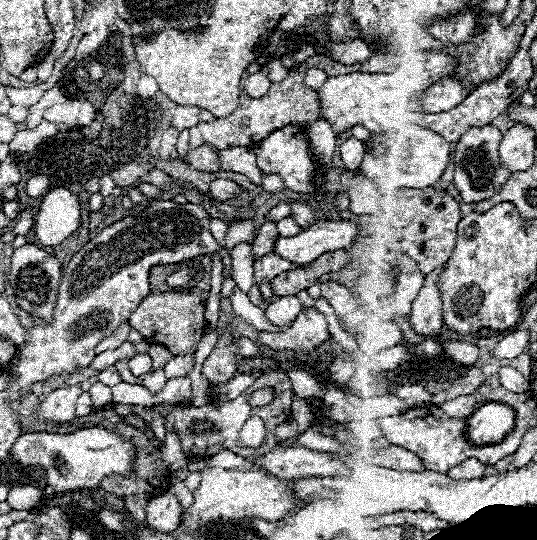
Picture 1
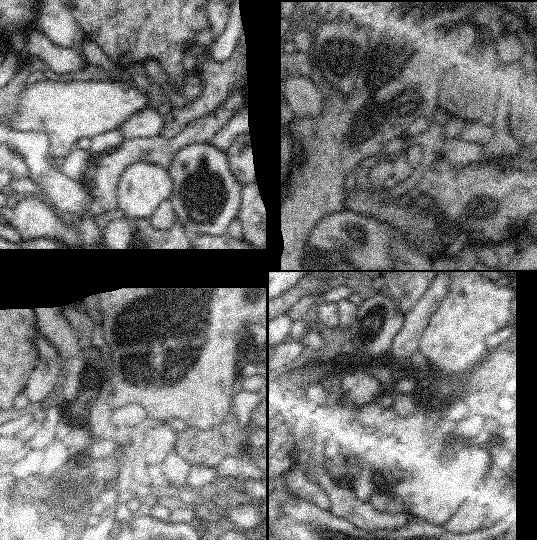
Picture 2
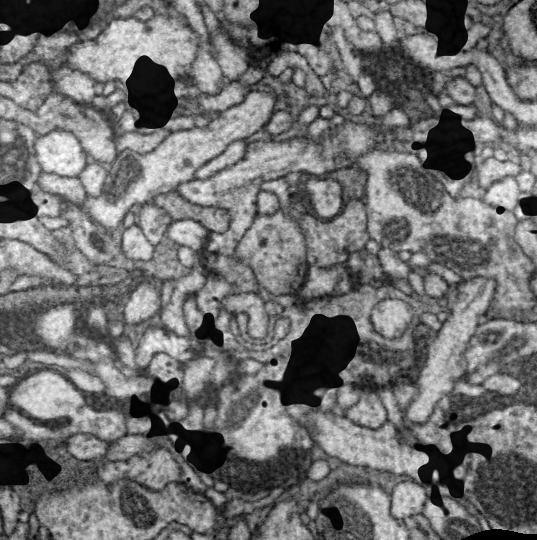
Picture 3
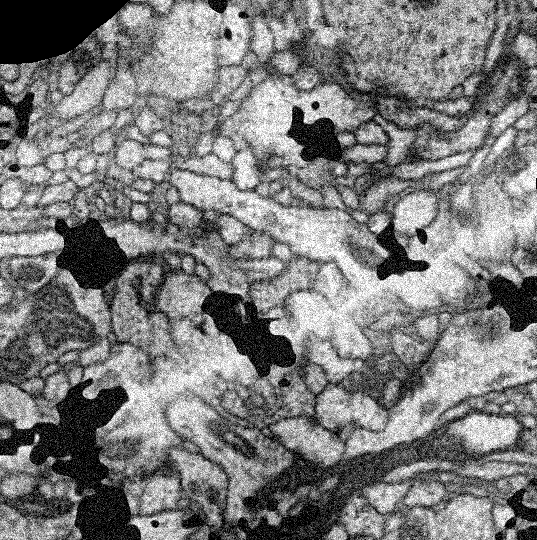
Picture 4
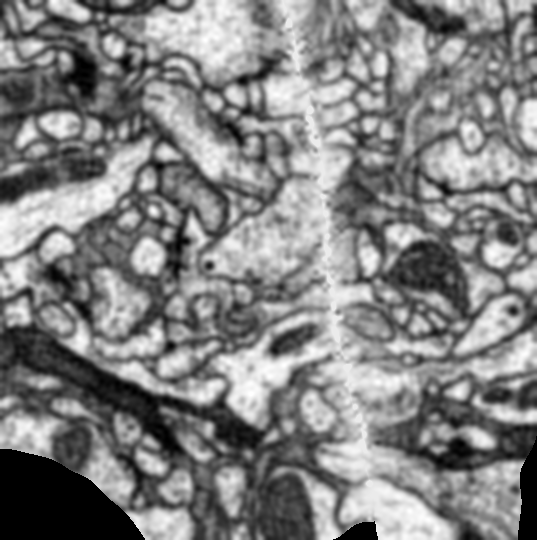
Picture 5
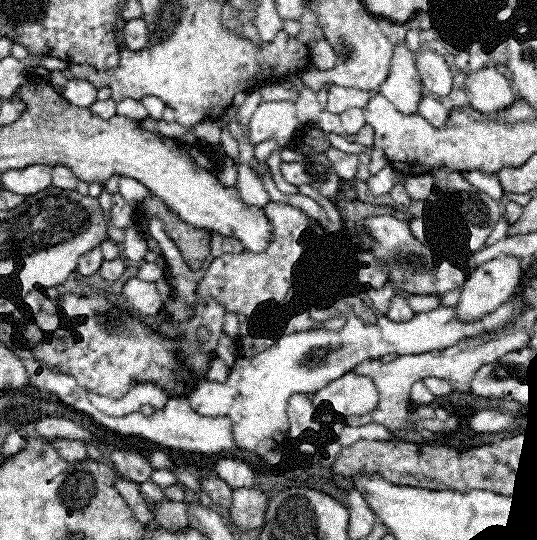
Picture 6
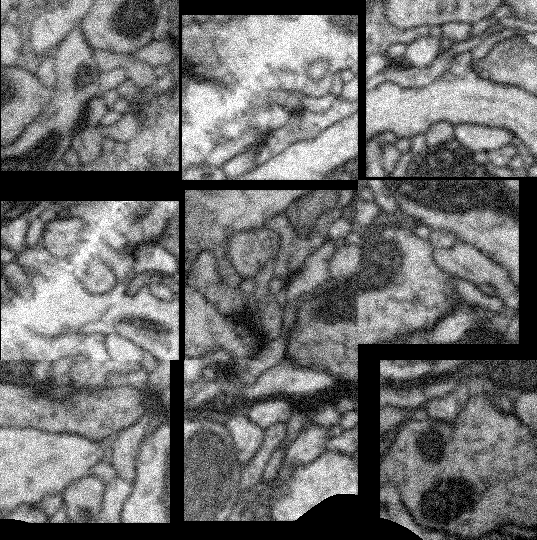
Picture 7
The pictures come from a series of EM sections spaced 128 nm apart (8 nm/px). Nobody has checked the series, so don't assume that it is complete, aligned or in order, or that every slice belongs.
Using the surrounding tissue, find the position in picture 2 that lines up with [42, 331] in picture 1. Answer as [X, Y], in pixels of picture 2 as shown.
[346, 113]

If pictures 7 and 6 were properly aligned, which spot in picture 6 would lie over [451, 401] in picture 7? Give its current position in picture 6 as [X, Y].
[66, 438]

